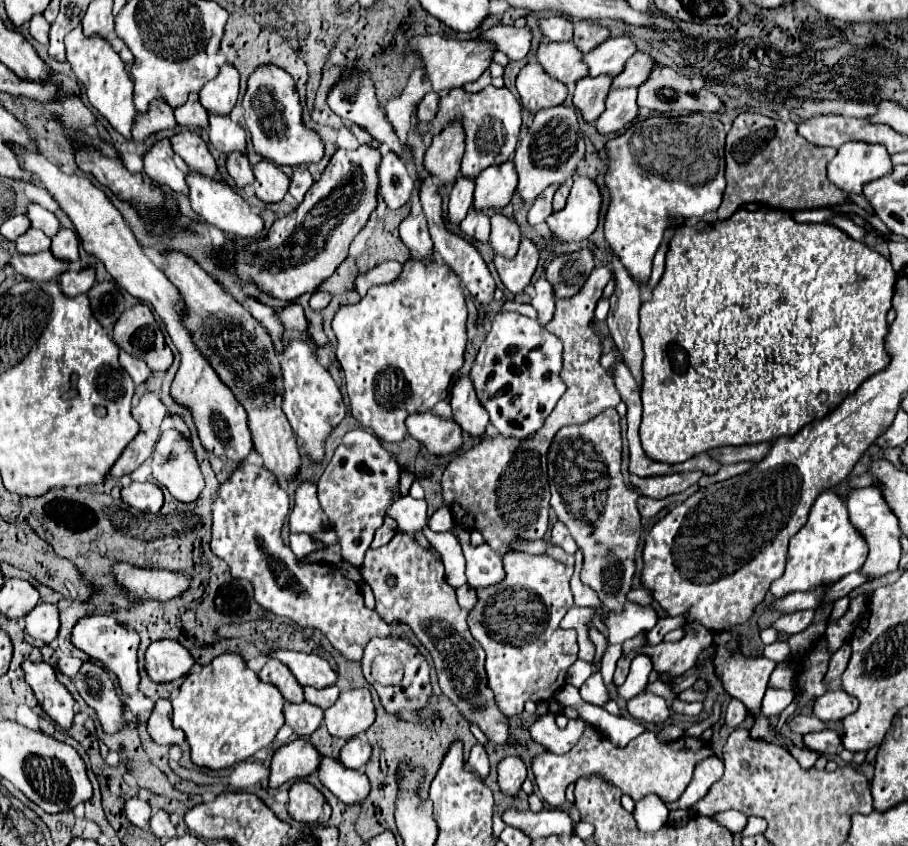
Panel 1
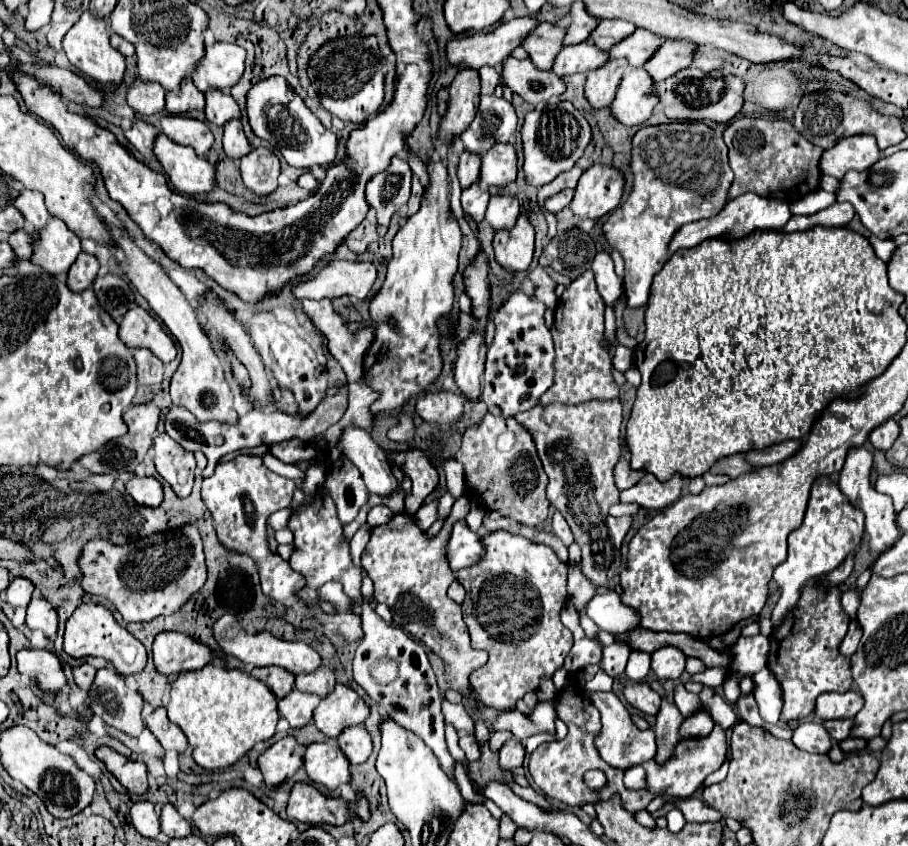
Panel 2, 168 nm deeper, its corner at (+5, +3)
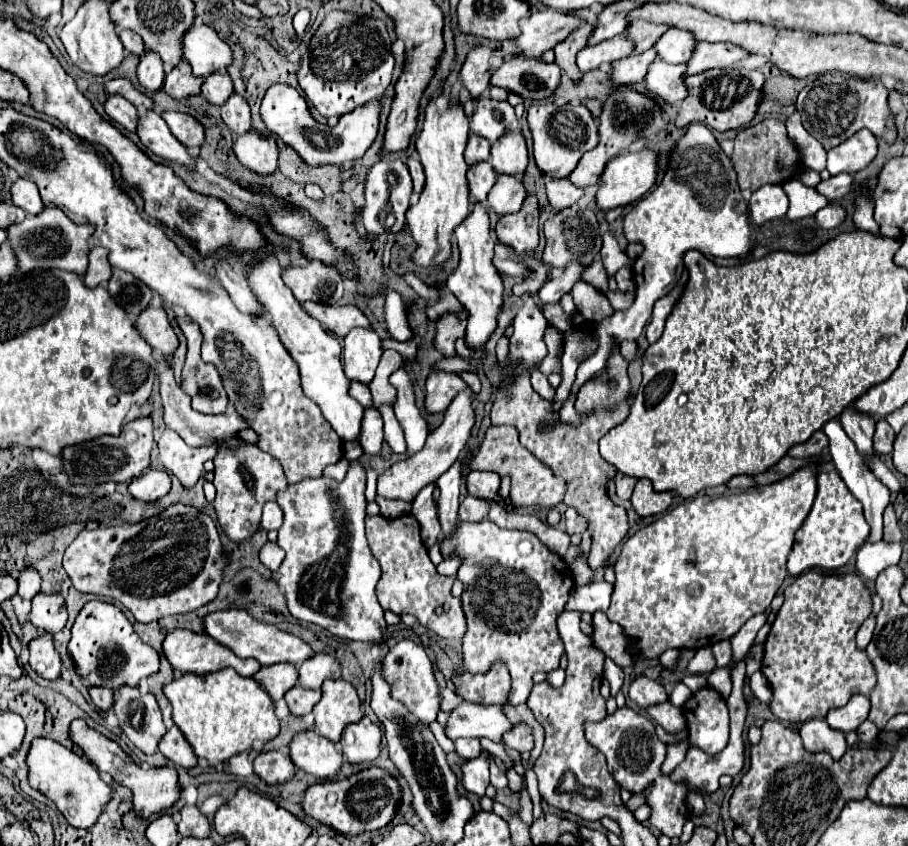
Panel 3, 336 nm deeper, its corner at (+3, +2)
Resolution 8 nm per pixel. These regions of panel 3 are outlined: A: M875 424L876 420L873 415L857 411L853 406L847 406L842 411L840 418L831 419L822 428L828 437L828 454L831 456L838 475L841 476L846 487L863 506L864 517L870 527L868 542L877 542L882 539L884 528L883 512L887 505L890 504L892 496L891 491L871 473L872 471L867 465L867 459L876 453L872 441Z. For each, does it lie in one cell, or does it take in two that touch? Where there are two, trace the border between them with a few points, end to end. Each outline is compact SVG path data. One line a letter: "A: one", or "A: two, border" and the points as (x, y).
A: two, border (840, 418), (839, 422), (844, 432), (866, 459)

